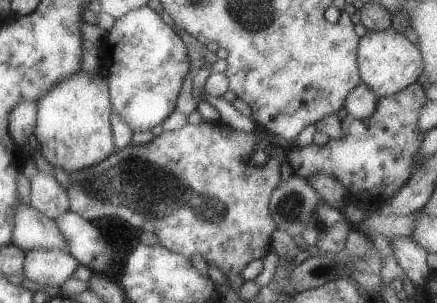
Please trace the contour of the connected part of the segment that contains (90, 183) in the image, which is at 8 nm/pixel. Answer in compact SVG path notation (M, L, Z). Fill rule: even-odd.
M221 120L188 123L178 130L163 131L147 145L129 143L103 163L70 173L71 185L66 190L70 210L90 222L102 217L119 217L135 229L155 233L169 251L186 258L201 255L207 265L217 267L227 276L231 271L241 273L250 261L265 257L271 248L273 233L278 230L268 205L272 191L281 185L281 163L288 151L273 145L267 165L254 166L249 158L257 149L255 133L230 128Z

